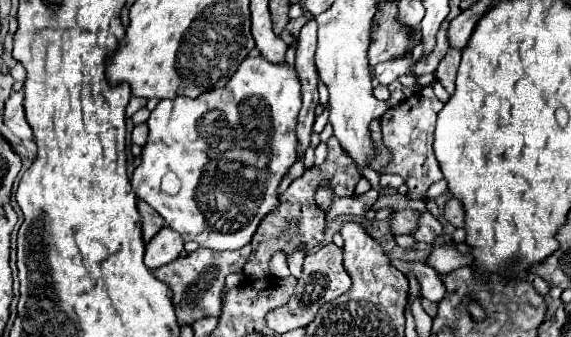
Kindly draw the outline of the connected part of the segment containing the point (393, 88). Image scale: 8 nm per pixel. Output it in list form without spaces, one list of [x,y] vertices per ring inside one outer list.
[[[393,81],[393,83],[389,85],[389,91],[391,91],[391,97],[389,97],[389,107],[397,105],[397,103],[401,103],[401,101],[405,99],[405,95],[403,95],[403,85],[401,85],[401,81]]]

